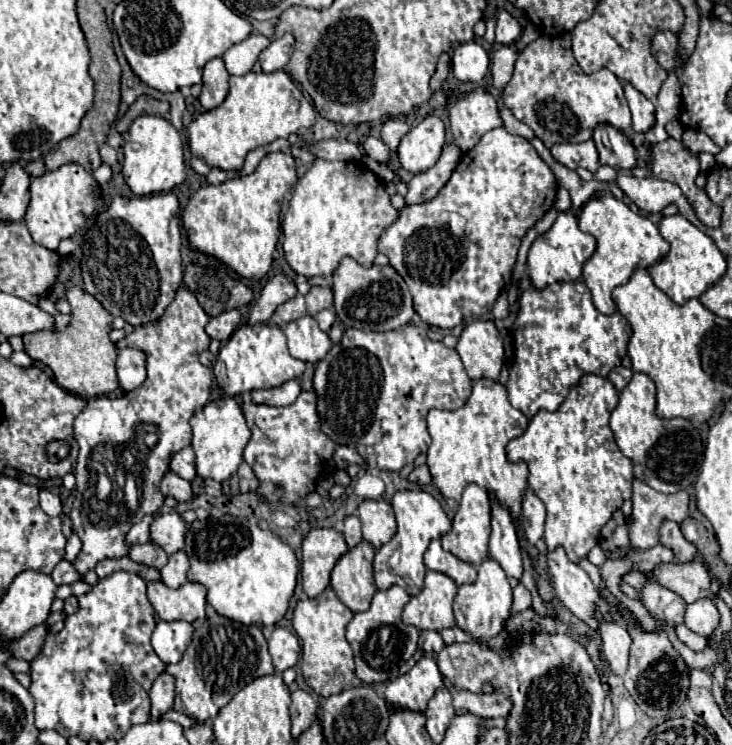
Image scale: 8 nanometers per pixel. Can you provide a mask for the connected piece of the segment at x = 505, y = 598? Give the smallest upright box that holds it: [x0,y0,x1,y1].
[453,558,511,648]

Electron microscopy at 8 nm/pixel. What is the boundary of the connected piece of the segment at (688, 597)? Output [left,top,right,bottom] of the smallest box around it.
[655,560,713,604]

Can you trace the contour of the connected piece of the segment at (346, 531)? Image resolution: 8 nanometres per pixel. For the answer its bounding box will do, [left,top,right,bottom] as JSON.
[343,516,363,548]

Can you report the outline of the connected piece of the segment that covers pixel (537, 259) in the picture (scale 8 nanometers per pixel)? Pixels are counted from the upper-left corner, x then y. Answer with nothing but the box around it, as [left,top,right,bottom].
[527,212,597,290]

